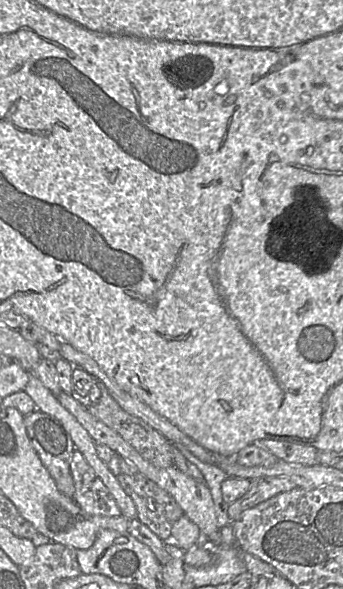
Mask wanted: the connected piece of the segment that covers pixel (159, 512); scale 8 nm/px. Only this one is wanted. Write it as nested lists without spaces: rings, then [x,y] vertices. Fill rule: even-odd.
[[[121,473],[117,479],[137,509],[137,519],[146,525],[161,540],[172,535],[176,521],[184,514],[176,500],[145,475]]]

